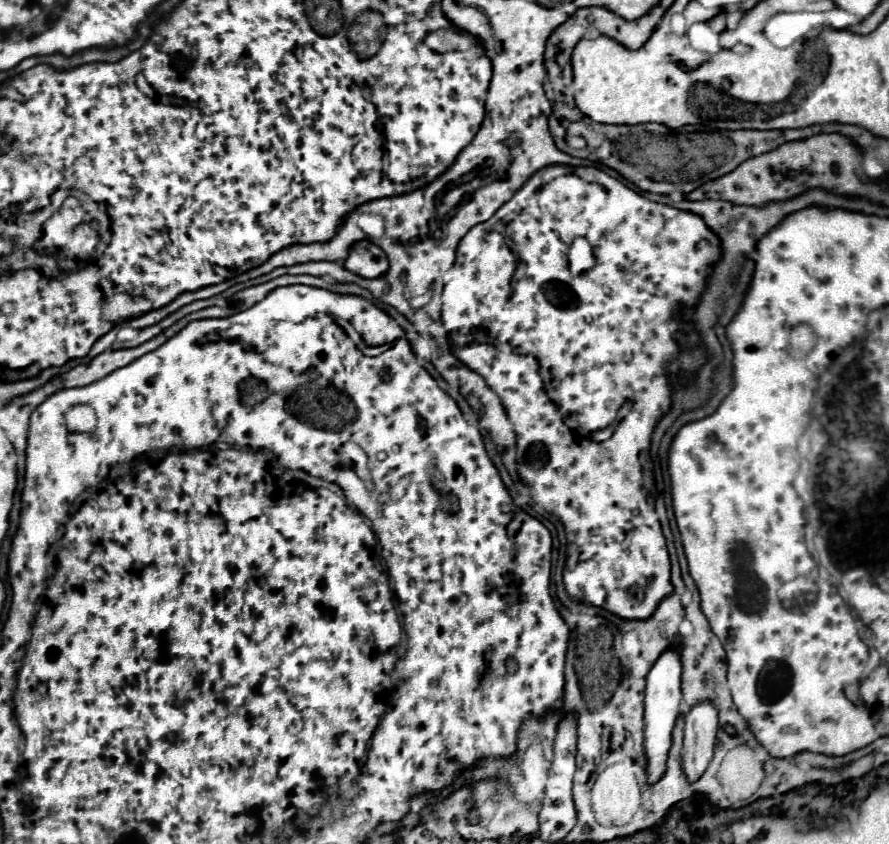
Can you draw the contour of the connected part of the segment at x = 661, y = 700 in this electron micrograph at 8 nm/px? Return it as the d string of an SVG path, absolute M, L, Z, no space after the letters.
M667 650L661 654L661 658L655 662L655 666L647 674L647 686L645 686L645 756L647 756L647 784L655 784L661 780L665 768L667 768L667 756L671 748L671 734L675 728L677 718L681 716L681 658L679 650Z

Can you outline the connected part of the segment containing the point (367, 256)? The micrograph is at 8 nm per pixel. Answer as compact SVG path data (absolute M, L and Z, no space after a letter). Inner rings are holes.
M359 240L351 246L347 260L343 260L343 268L351 270L363 278L379 278L387 272L389 260L377 244L369 242L369 240Z

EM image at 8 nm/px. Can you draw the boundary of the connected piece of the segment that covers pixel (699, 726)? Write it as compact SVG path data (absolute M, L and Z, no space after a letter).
M711 702L693 706L685 714L685 740L683 740L683 772L687 782L693 784L707 770L717 734L717 710Z

